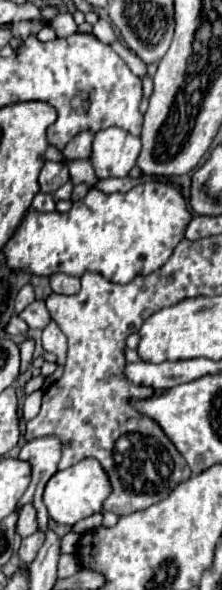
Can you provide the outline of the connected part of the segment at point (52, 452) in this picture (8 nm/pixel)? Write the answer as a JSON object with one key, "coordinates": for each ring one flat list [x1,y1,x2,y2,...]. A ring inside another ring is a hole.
{"coordinates":[[54,436,34,438,22,446,20,458,30,460,32,482,30,482,28,490,24,492,18,508,26,502,30,502,34,506,38,506,38,502,42,502,42,492,44,492,48,480,58,472,60,456,62,456,62,444]]}

